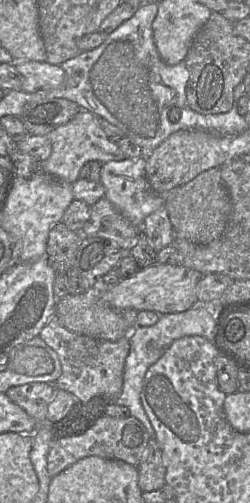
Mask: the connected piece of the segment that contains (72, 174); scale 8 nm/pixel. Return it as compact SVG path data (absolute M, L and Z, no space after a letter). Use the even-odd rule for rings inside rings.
M81 110L72 120L58 126L47 136L52 144L52 152L48 159L39 162L39 169L69 184L80 178L81 168L89 161L104 164L125 158L117 143L108 139L97 121L97 116L87 110Z

